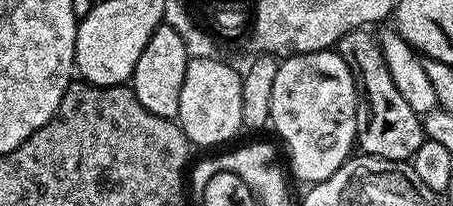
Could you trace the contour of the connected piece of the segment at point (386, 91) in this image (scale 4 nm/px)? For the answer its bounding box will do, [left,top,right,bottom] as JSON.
[337,29,423,161]

